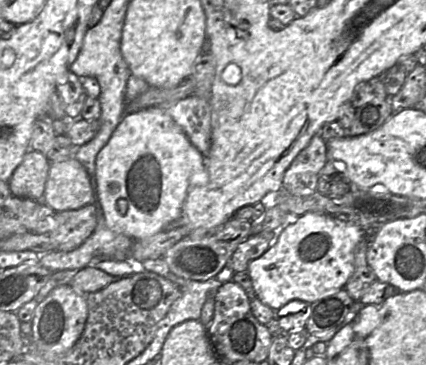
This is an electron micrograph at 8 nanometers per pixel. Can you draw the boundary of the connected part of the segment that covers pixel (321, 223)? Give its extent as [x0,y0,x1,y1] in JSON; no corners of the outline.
[247,212,366,311]

